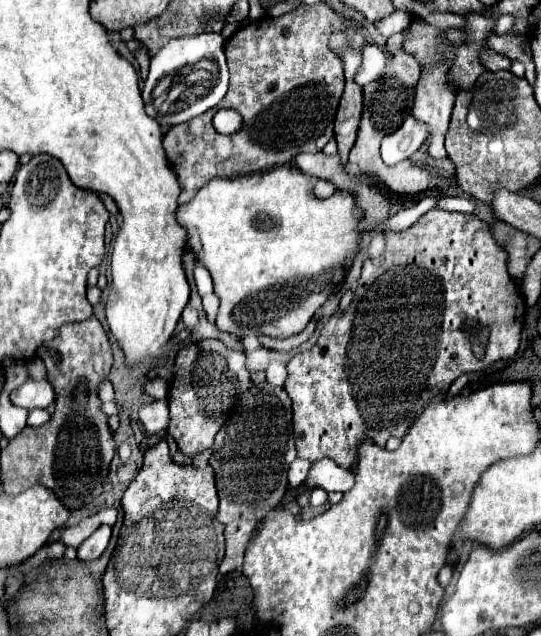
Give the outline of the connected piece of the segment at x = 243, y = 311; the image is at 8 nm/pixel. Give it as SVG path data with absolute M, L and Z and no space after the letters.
M285 163L263 173L241 175L235 179L211 179L187 205L179 207L177 219L189 231L189 245L193 251L199 251L201 247L199 263L207 267L213 277L215 295L221 301L217 313L217 327L221 331L239 337L269 335L285 339L297 335L343 283L347 263L353 261L361 249L359 223L363 211L347 191L335 191L331 197L319 199L313 195L311 187L313 183L307 173Z

